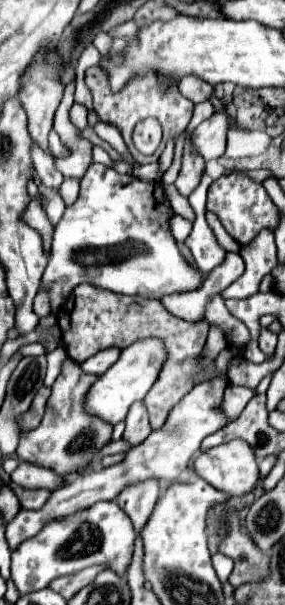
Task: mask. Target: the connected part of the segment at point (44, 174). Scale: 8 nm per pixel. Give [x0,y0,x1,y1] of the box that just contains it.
[32,144,64,190]

